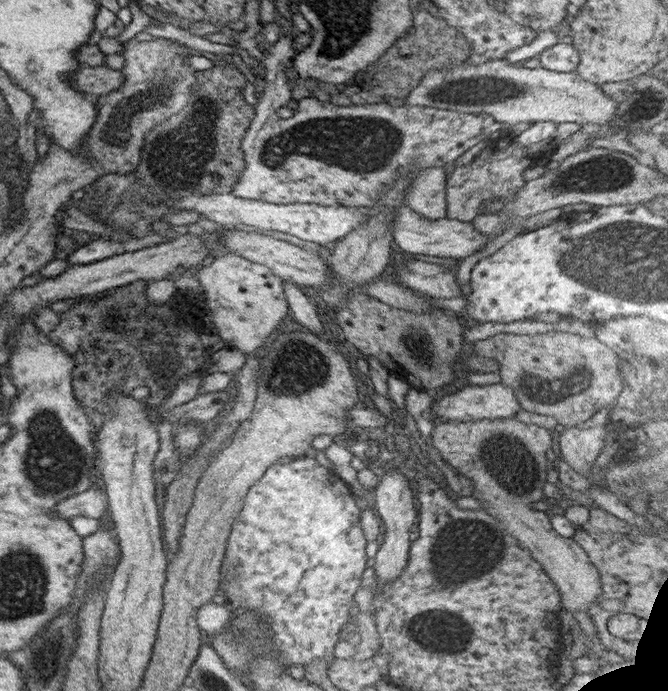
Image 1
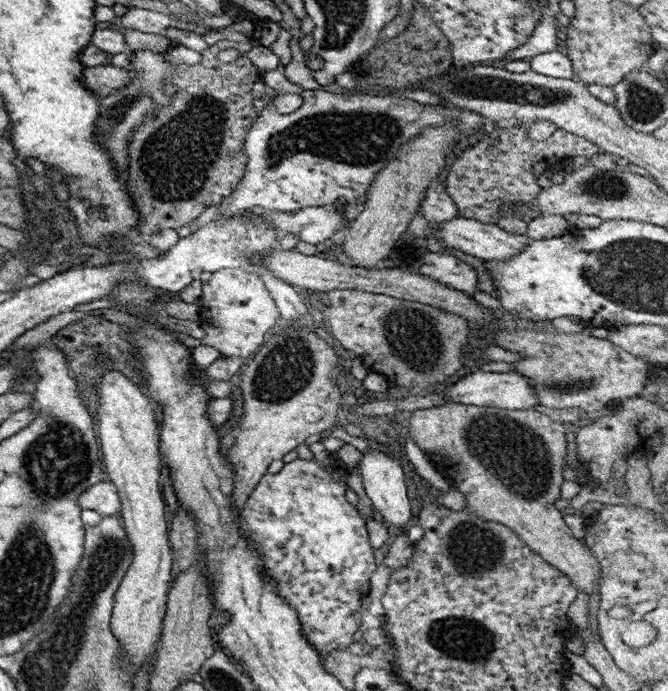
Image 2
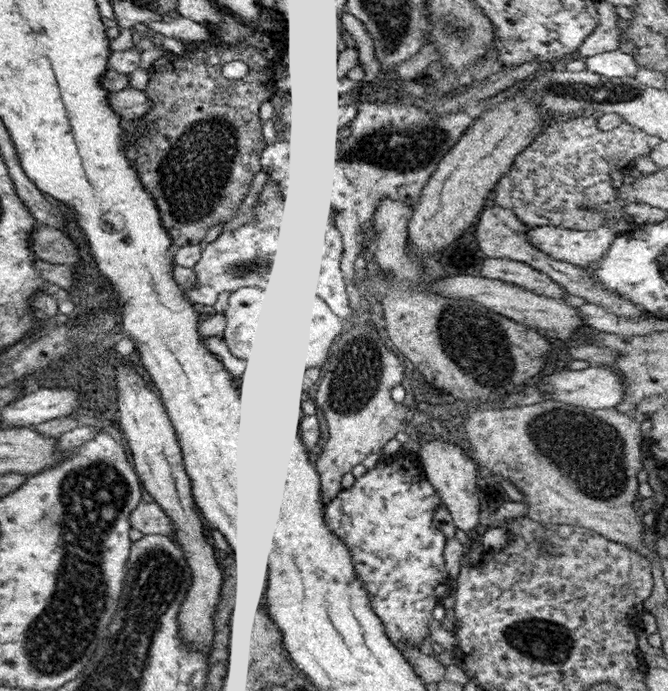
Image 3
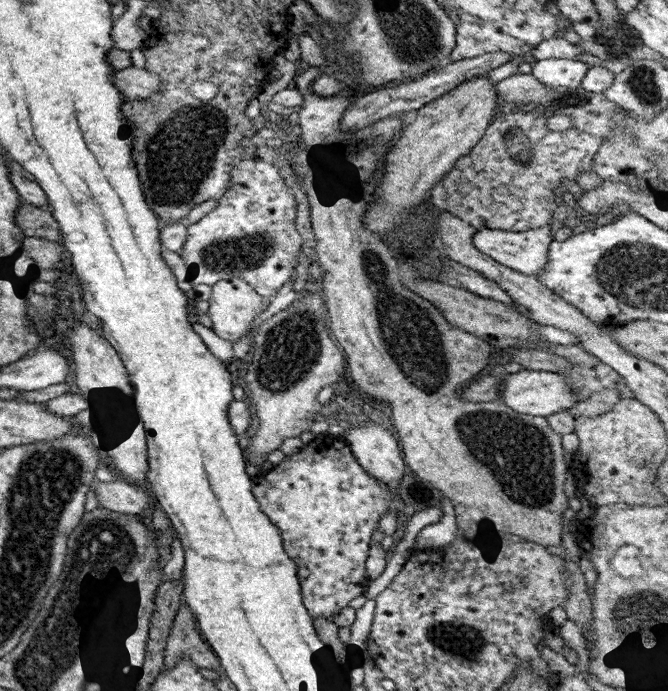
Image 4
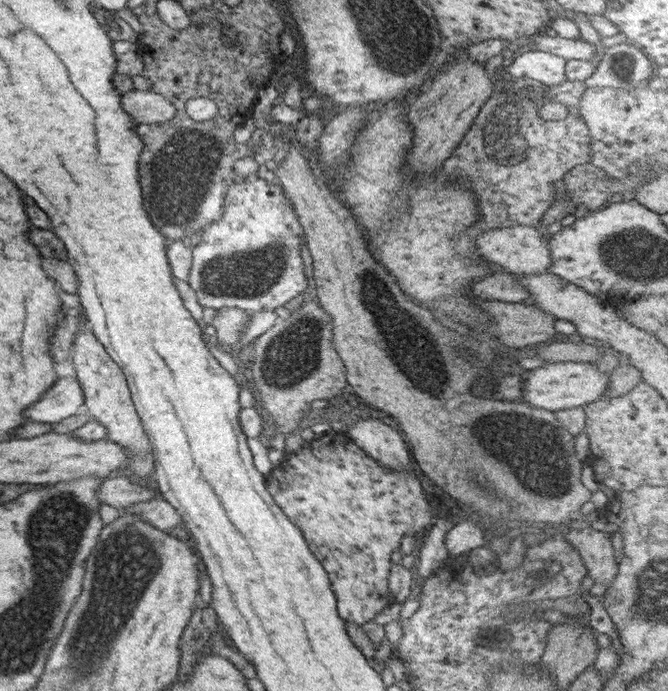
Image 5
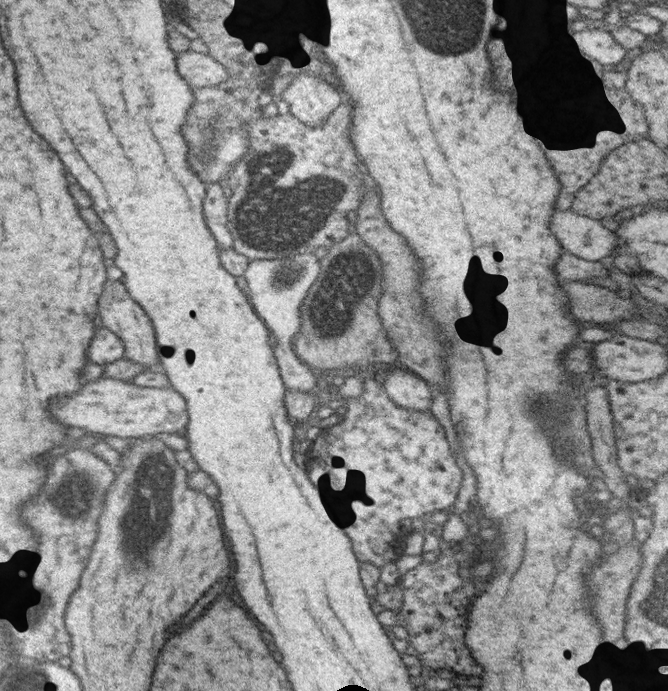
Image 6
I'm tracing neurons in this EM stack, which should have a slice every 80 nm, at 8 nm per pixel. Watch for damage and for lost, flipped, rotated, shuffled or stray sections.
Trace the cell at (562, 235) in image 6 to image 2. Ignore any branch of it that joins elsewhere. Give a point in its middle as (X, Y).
(487, 242)

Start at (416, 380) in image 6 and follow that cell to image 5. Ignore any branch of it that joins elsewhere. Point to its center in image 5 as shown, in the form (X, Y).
(383, 444)

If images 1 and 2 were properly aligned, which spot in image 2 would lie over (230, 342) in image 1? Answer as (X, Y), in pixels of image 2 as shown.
(224, 353)

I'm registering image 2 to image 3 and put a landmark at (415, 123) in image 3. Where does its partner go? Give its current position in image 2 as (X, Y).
(362, 114)

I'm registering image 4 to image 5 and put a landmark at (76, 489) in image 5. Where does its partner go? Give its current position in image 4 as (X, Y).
(59, 460)

